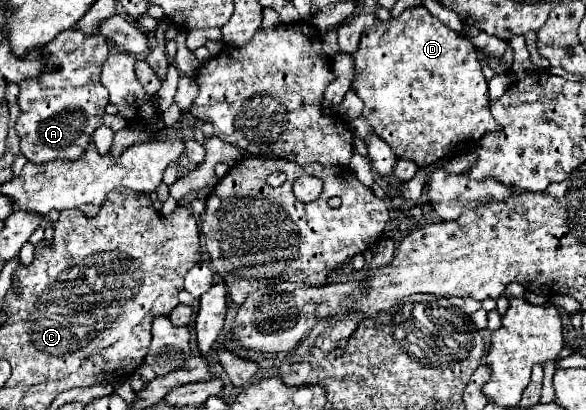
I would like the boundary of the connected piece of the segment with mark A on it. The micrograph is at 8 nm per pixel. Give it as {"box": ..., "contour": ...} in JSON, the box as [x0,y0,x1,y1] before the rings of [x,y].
{"box":[17,29,109,163],"contour":[[[75,29],[61,31],[53,43],[43,45],[39,49],[43,57],[51,59],[43,67],[43,75],[35,79],[27,79],[19,83],[19,107],[21,115],[17,119],[17,133],[21,137],[21,153],[31,161],[31,163],[47,163],[53,159],[77,159],[89,145],[93,131],[103,123],[103,113],[109,103],[109,93],[101,85],[101,67],[107,61],[109,55],[109,45],[101,35],[85,35]]]}

